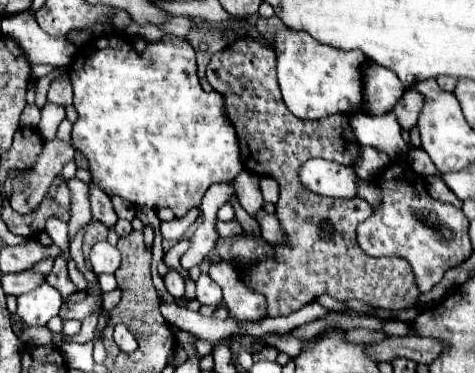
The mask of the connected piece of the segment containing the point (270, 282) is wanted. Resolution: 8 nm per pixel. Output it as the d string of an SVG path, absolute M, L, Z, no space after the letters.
M239 37L227 49L215 53L207 65L207 79L225 97L227 117L237 131L245 169L273 177L281 187L275 217L285 231L285 243L271 245L275 249L273 257L265 257L249 267L237 267L245 287L267 299L267 315L289 315L313 303L323 293L337 301L359 299L383 309L415 307L421 291L411 265L401 257L369 257L355 239L357 223L365 221L373 213L373 207L365 199L313 195L297 179L297 167L305 159L321 157L345 161L345 165L357 159L361 145L349 127L347 115L331 115L319 121L297 119L281 97L273 47L253 37Z

